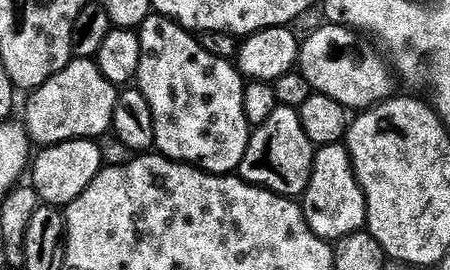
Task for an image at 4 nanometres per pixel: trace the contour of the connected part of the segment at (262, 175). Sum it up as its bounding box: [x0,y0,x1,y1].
[236,106,315,199]

